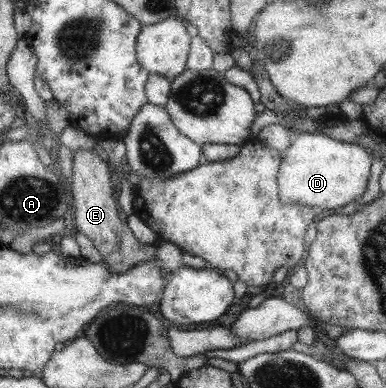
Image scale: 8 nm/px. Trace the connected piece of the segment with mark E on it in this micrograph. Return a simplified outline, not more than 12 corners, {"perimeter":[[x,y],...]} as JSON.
{"perimeter":[[89,150],[72,154],[74,226],[109,271],[152,262],[117,217],[109,167]]}

